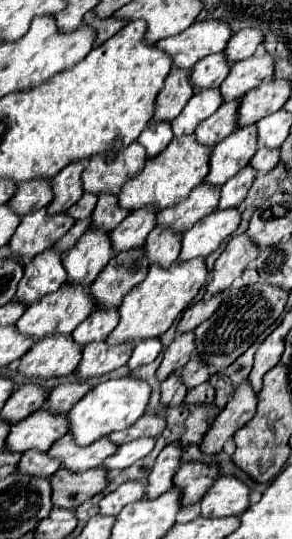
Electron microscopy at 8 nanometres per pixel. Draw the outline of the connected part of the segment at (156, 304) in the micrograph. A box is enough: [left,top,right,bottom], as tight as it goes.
[106,258,206,346]

